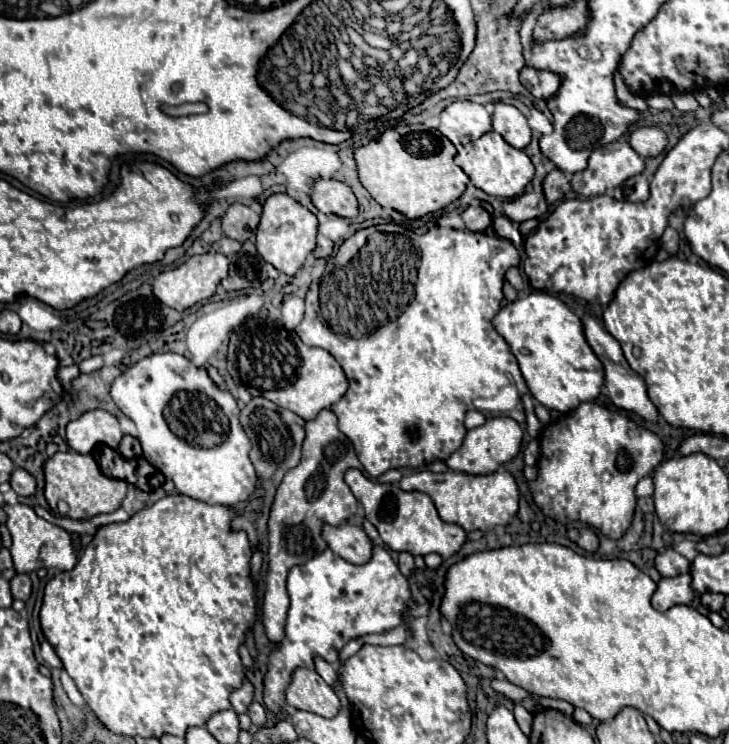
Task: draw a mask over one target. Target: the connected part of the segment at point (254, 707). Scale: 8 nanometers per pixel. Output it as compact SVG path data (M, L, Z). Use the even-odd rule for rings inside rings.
M252 702L248 708L248 716L254 726L264 726L266 724L266 708L258 702Z

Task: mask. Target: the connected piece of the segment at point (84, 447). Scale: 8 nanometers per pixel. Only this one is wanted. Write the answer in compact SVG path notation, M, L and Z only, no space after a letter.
M88 410L66 426L68 446L80 454L92 452L92 448L98 444L118 448L120 440L122 432L118 420L106 410Z

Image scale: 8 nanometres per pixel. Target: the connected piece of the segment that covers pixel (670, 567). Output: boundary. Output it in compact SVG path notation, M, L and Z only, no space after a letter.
M666 548L664 552L660 552L656 556L654 566L660 572L660 576L678 576L678 574L690 572L690 560L672 548Z

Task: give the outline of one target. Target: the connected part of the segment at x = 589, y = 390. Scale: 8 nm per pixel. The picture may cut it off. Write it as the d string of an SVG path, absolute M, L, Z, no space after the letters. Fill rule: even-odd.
M534 290L528 296L506 304L494 316L492 324L516 356L530 394L548 410L570 412L578 404L594 400L600 394L604 368L584 338L580 318L558 298Z

